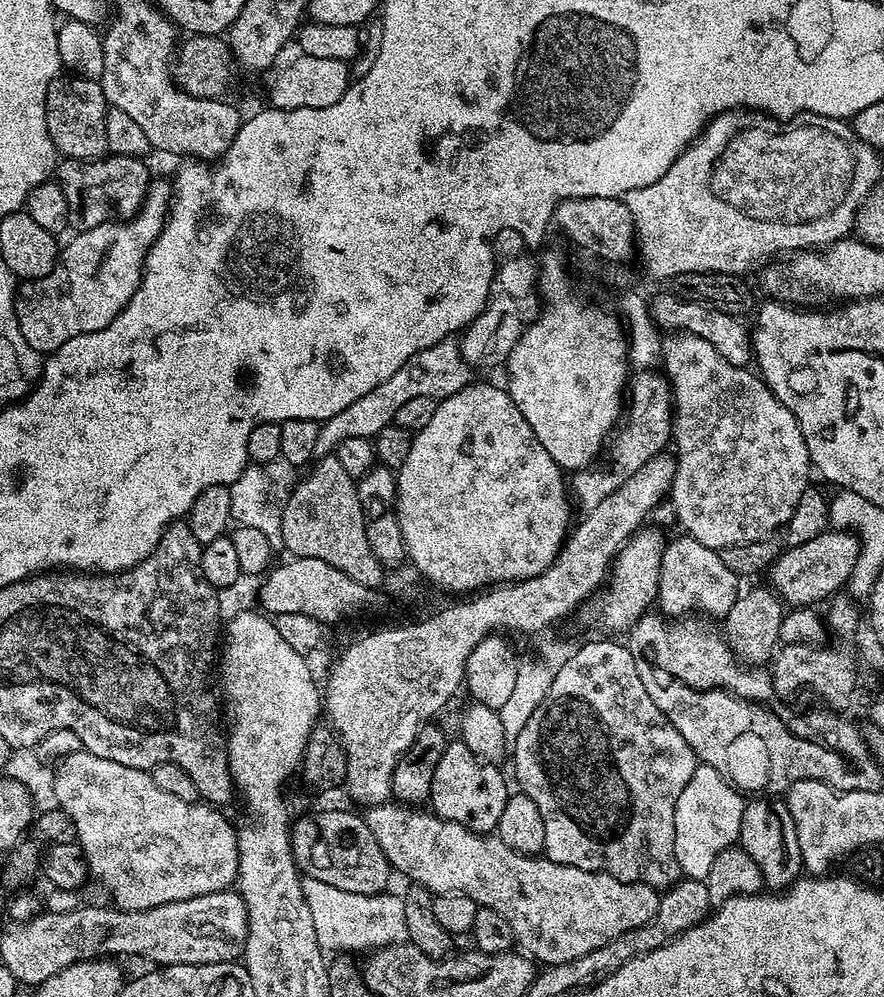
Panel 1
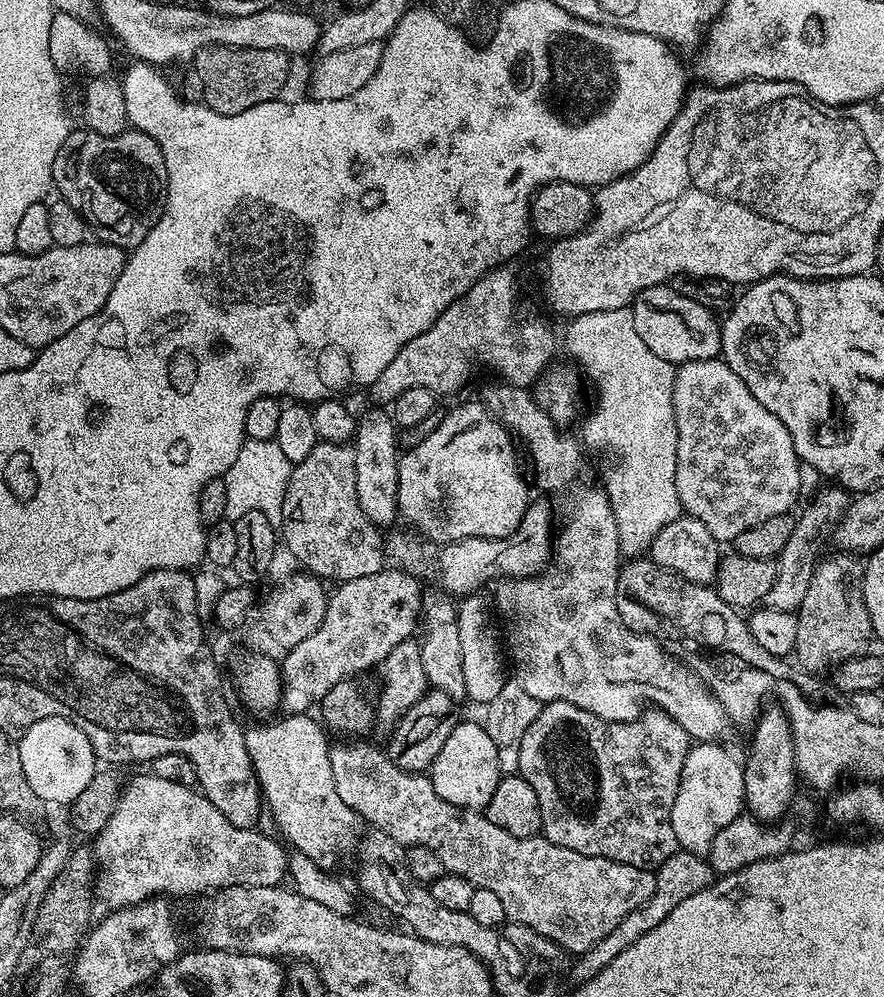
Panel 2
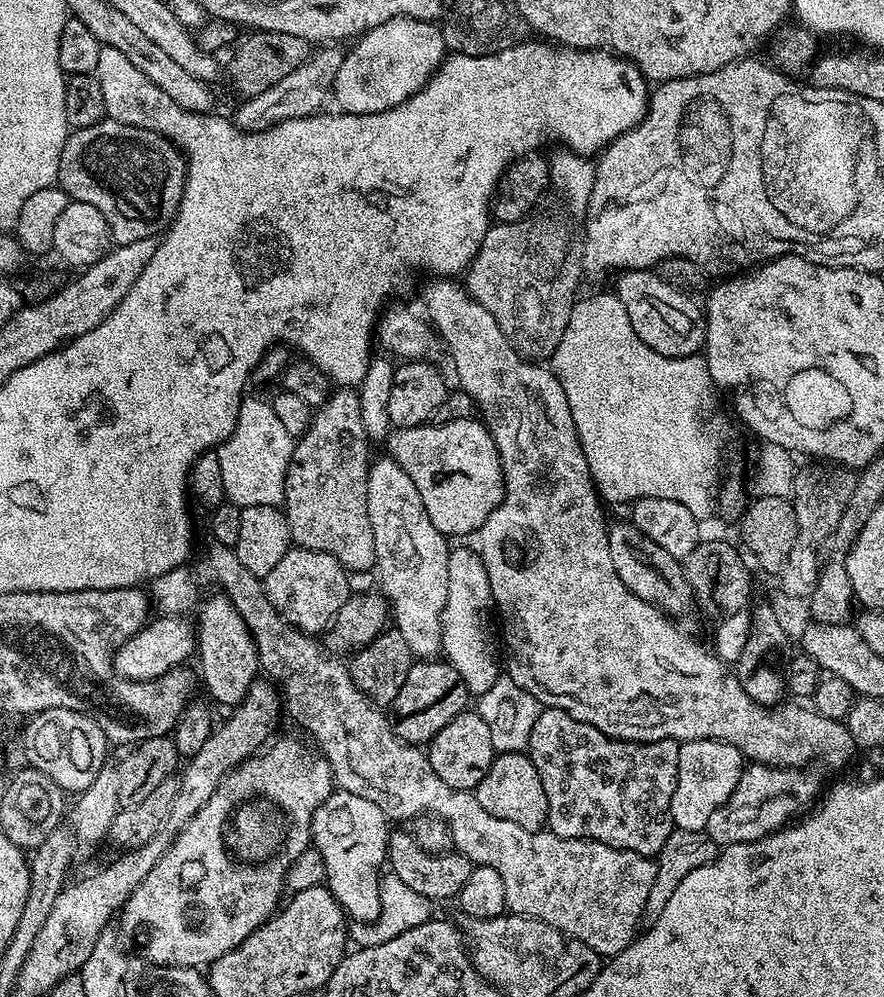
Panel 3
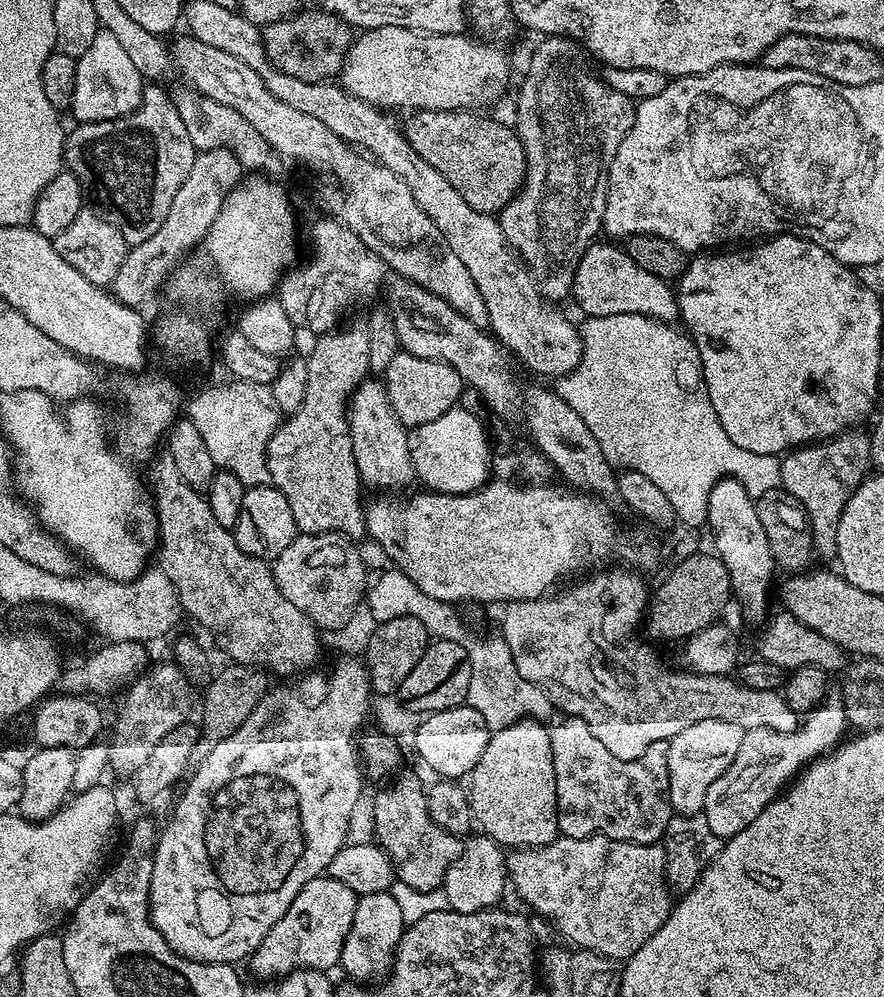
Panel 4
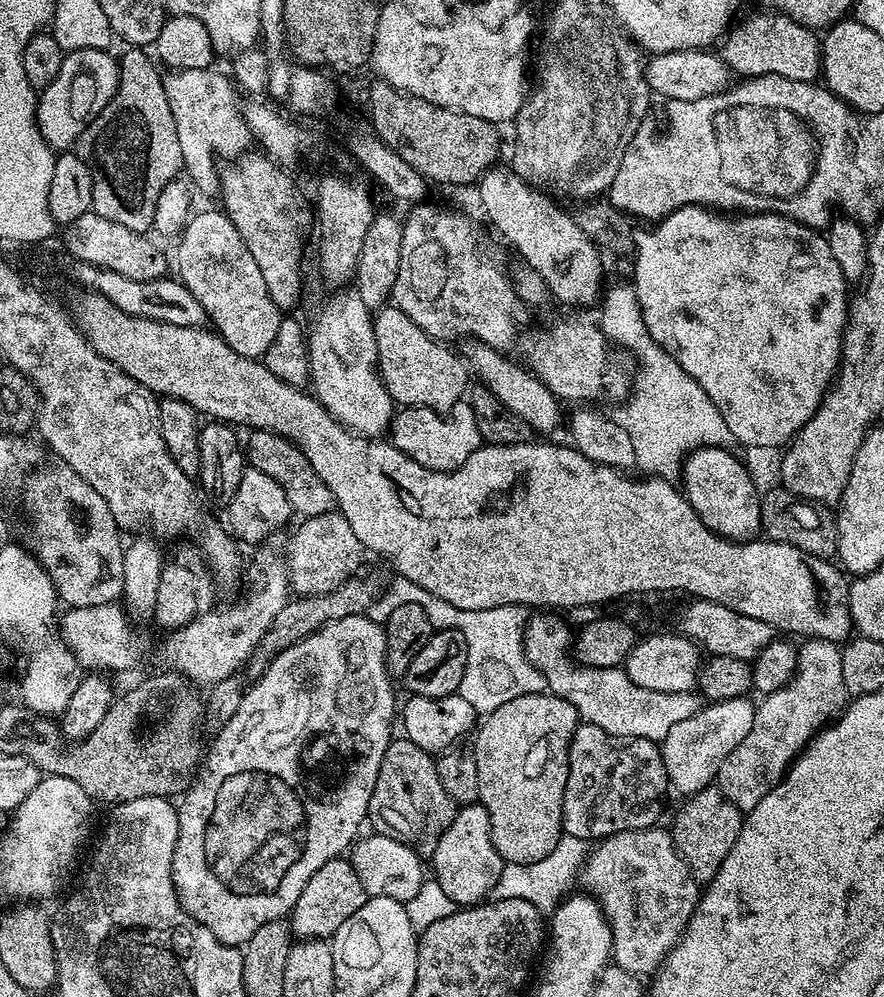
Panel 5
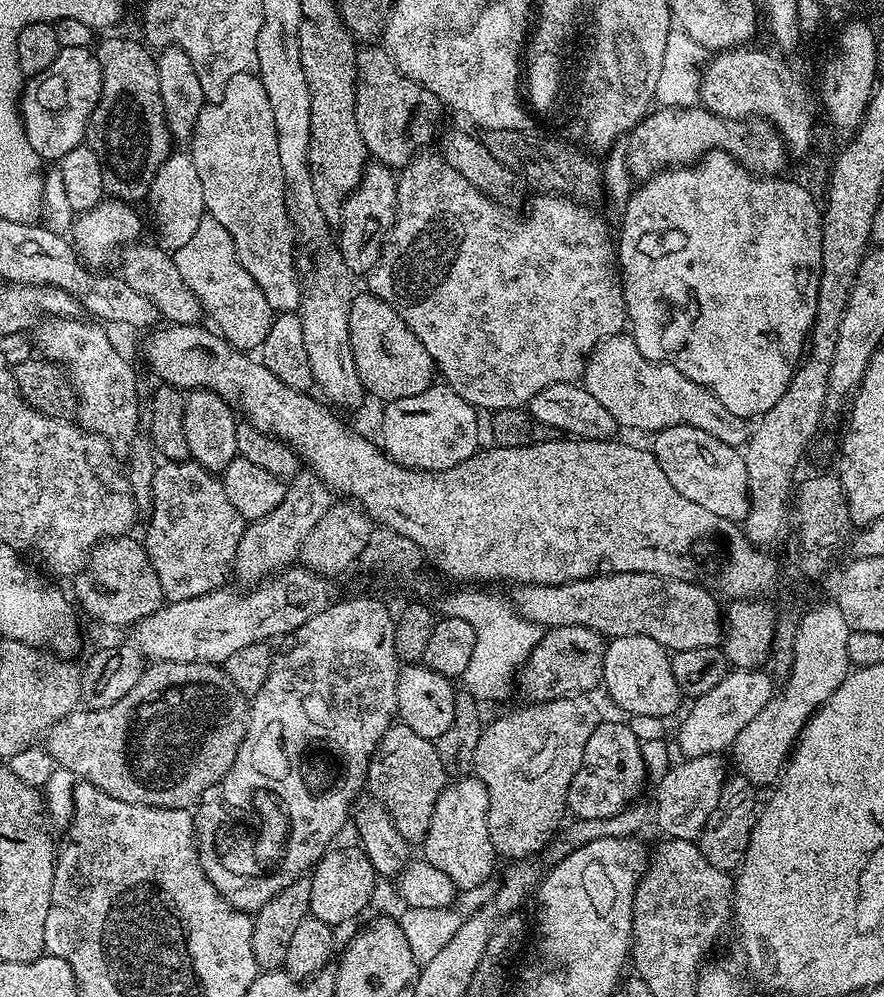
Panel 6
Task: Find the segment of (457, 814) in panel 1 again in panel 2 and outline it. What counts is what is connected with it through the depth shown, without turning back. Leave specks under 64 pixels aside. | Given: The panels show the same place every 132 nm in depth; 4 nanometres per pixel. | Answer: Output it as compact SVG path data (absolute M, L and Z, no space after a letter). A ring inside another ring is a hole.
M461 719L457 722L454 730L450 730L450 738L446 738L442 750L438 750L438 758L434 758L430 779L438 798L446 798L446 802L459 808L487 809L502 779L498 746L494 738L490 738L487 727L483 723L475 724L472 720Z

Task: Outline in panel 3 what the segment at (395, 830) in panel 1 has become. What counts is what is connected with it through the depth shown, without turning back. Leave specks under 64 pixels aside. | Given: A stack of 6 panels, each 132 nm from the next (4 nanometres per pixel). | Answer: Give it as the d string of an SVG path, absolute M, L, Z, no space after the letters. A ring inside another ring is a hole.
M215 542L209 543L208 553L204 556L204 561L200 564L201 581L209 580L212 584L217 584L219 591L231 600L234 610L238 610L238 614L242 614L242 618L246 622L246 626L250 630L250 634L256 643L256 653L260 659L260 666L263 675L268 680L275 682L278 685L278 691L282 697L282 708L285 713L289 712L306 731L312 735L311 743L315 745L321 756L328 760L328 765L332 771L332 779L335 787L342 792L350 794L358 794L358 798L366 798L370 802L374 802L374 806L378 806L378 810L382 810L382 814L387 816L389 821L396 820L411 821L418 816L441 816L443 820L450 826L450 834L452 835L452 846L455 851L462 853L468 860L471 860L476 866L490 866L494 870L498 870L498 874L502 874L502 886L506 886L506 902L508 903L507 911L518 916L529 916L535 920L546 922L550 926L554 926L563 935L568 936L571 940L582 942L586 946L590 946L590 950L594 950L602 958L611 958L616 956L622 950L626 950L626 946L630 946L632 941L636 939L642 928L644 920L644 907L646 906L646 898L650 898L650 886L654 886L654 878L656 877L656 862L653 857L643 856L637 852L630 850L622 850L615 848L609 844L604 844L600 840L575 840L574 838L562 838L555 836L554 833L547 830L531 832L530 830L522 830L522 826L517 826L514 822L506 822L506 818L494 818L494 814L486 814L486 810L482 810L482 802L478 802L475 791L469 790L463 792L454 786L446 786L446 782L442 782L442 778L438 778L438 774L434 774L434 766L430 766L425 749L415 744L403 744L394 734L392 729L392 720L387 715L383 716L381 709L373 704L362 690L358 690L358 686L352 680L352 675L348 672L348 664L345 661L340 661L339 655L333 654L323 643L316 644L317 637L315 635L300 632L293 624L285 624L284 620L272 608L271 602L266 598L264 586L261 577L250 574L250 570L246 570L246 566L242 566L242 562L238 562L235 551Z

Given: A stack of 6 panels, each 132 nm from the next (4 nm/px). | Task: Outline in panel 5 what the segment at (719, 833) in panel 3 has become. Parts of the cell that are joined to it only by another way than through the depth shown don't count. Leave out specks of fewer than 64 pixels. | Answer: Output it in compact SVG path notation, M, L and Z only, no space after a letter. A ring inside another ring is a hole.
M805 639L799 645L796 675L790 683L767 693L761 699L764 701L756 704L750 734L730 750L715 778L721 794L734 802L741 812L752 812L754 806L758 806L758 802L762 802L762 798L766 798L766 794L784 779L793 760L808 747L812 737L843 713L850 697L842 678L840 649L841 645L831 640Z

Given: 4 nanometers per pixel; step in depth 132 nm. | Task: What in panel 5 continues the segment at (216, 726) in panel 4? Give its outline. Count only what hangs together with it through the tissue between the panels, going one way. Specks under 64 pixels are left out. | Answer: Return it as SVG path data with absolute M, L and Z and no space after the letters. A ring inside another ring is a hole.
M353 578L324 595L295 597L289 599L286 606L278 612L274 622L271 623L270 629L262 636L262 641L252 652L246 663L246 672L248 670L252 678L258 677L268 668L269 662L278 655L282 650L289 649L290 646L296 645L302 638L309 637L310 634L316 633L321 626L329 624L330 621L336 621L338 618L359 616L367 613L369 606L376 597L376 589L367 584L361 578Z

